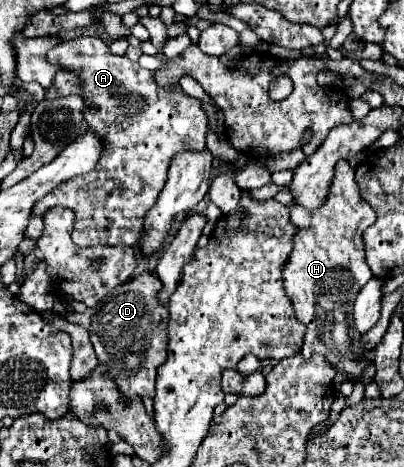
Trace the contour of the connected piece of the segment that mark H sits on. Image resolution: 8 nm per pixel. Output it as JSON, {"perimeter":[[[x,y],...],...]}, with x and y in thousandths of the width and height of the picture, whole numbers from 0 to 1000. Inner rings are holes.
{"perimeter":[[[842,343],[802,441],[752,450],[723,437],[718,471],[743,497],[728,510],[728,535],[703,574],[703,612],[733,677],[762,698],[743,758],[752,771],[767,771],[772,758],[802,762],[832,792],[851,797],[861,814],[876,818],[896,809],[901,792],[921,779],[921,762],[896,754],[896,719],[871,690],[871,647],[891,612],[921,591],[901,552],[896,497],[931,475],[931,454],[891,420],[876,360],[856,343]]]}

